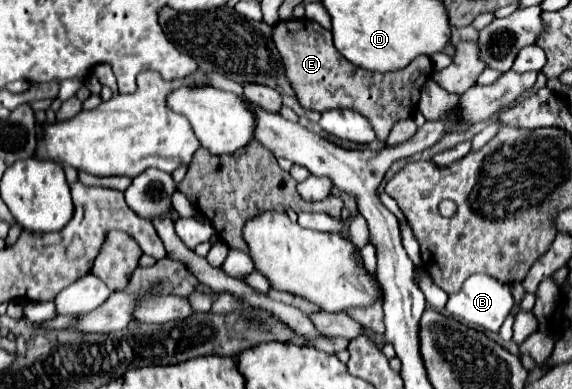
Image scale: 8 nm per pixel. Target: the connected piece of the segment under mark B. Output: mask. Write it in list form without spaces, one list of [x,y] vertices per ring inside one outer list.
[[[474,274],[460,292],[448,298],[446,310],[470,324],[498,332],[514,306],[510,284],[500,284],[486,274]]]

